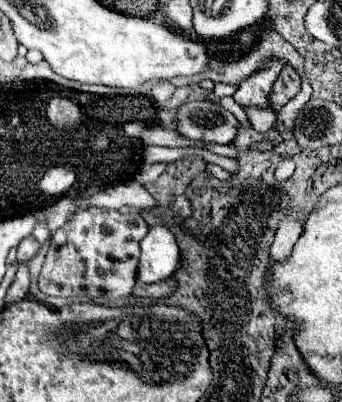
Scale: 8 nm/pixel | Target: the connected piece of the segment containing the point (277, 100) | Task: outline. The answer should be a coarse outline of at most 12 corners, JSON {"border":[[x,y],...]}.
{"border":[[292,66],[280,72],[268,94],[278,114],[300,92],[300,76]]}

